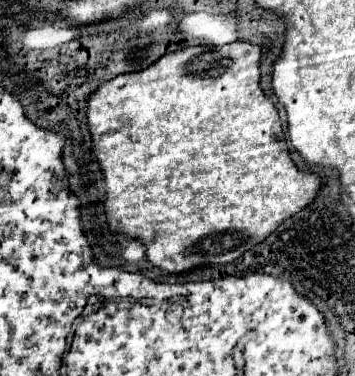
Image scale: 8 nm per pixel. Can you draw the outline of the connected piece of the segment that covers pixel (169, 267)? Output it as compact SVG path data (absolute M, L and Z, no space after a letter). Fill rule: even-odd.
M233 42L233 44L225 44L225 46L217 46L217 48L207 48L207 46L187 46L187 48L181 48L181 50L177 50L177 52L165 54L159 62L155 62L153 66L149 66L149 68L141 70L141 72L121 74L121 76L113 78L113 80L101 84L101 86L97 88L97 92L89 98L89 102L87 102L87 120L89 120L91 134L93 134L95 156L97 156L97 160L99 160L99 166L101 166L103 174L105 174L105 180L107 180L105 212L107 212L109 226L111 226L111 230L115 230L115 232L119 232L119 234L127 234L127 236L131 236L131 238L141 240L141 242L147 246L147 258L149 258L149 262L151 262L153 266L163 268L163 270L167 270L167 272L181 272L181 270L189 270L189 268L199 266L199 264L227 264L227 262L233 262L233 260L237 260L239 256L243 256L247 250L251 250L255 244L265 242L265 238L271 236L283 220L287 220L289 216L295 216L301 208L307 208L307 206L315 200L317 192L321 192L321 188L323 188L323 178L321 178L319 174L301 172L301 170L295 166L295 162L291 160L291 156L289 156L289 148L287 148L287 142L285 142L285 136L283 136L283 126L281 126L277 108L275 108L275 104L263 94L263 90L261 90L261 86L259 86L259 80L261 80L261 70L259 70L259 66L261 66L261 46L257 46L257 44L253 44L253 42Z

